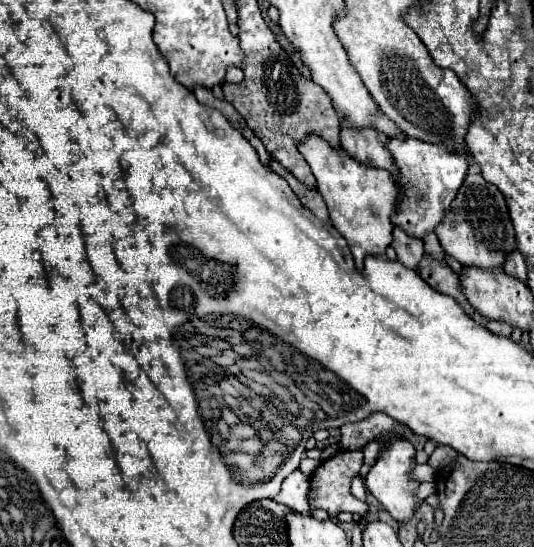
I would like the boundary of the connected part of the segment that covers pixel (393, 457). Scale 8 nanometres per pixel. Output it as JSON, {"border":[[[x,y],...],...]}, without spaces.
{"border":[[[392,437],[390,443],[380,453],[378,461],[374,463],[374,467],[370,469],[370,473],[366,475],[368,491],[382,503],[382,507],[392,515],[392,519],[398,525],[410,523],[412,517],[416,515],[420,503],[422,503],[418,499],[418,495],[416,495],[420,483],[416,479],[412,479],[412,469],[416,465],[414,455],[416,455],[416,451],[414,451],[412,443],[408,443],[404,437]]]}

